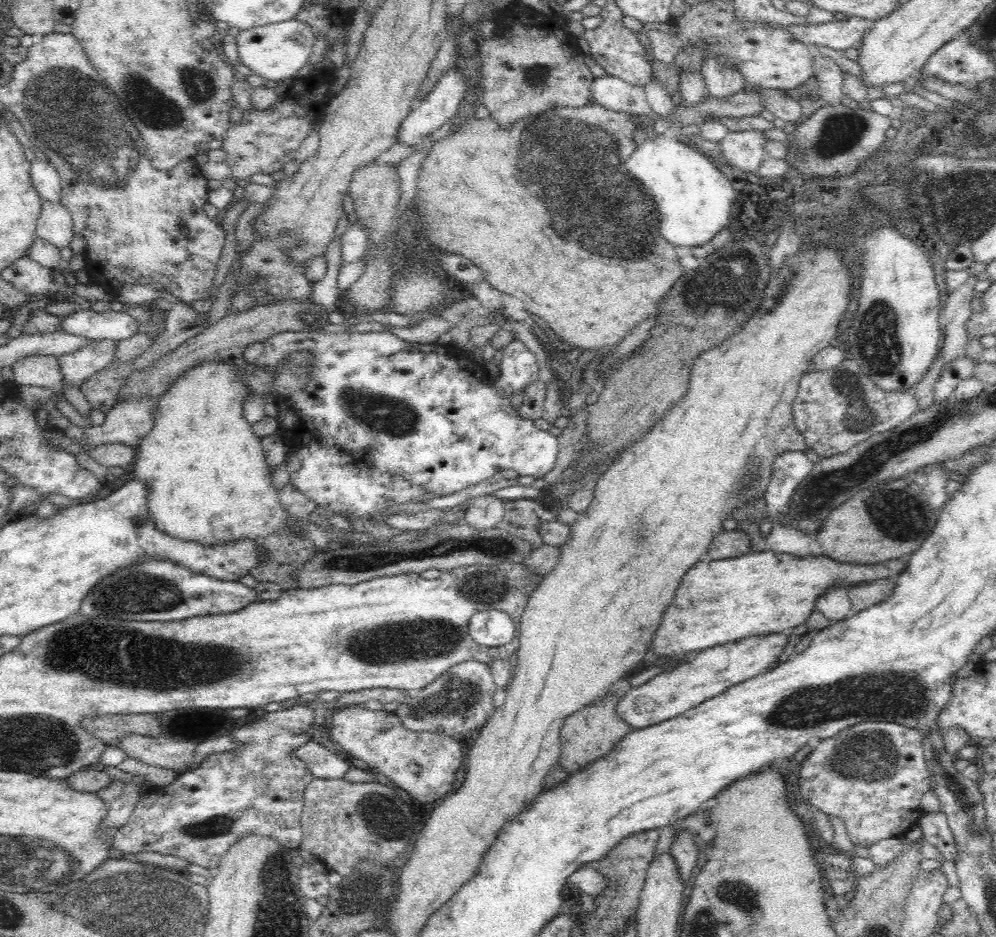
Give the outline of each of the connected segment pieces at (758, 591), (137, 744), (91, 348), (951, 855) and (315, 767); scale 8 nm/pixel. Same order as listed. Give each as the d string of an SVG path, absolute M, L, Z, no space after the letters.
M772 550L750 552L736 558L723 558L711 562L696 562L692 566L676 590L674 602L670 602L666 612L662 615L662 626L656 630L652 638L652 650L656 658L666 658L672 654L681 655L683 652L692 655L714 646L724 645L726 642L735 642L750 636L764 636L787 632L802 624L814 610L816 598L826 592L830 586L846 584L850 587L856 582L873 582L877 579L896 579L906 569L906 562L888 560L882 564L870 566L856 566L834 562L828 556L794 557L794 555L777 553Z
M129 734L121 738L117 744L125 754L137 758L146 764L160 768L177 770L190 770L203 763L206 758L197 758L196 744L194 742L176 742L172 738Z
M113 340L92 341L81 349L57 357L60 372L63 376L63 388L75 386L79 390L81 384L95 372L114 364L117 342Z
M942 811L923 814L917 822L922 828L924 842L935 846L946 860L957 861L957 846L955 838Z
M311 740L292 750L292 755L303 760L315 777L342 778L348 772L348 763L336 750L331 751Z

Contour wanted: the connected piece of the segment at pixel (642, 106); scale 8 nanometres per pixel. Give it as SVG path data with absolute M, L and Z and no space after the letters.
M614 75L595 79L590 91L592 99L600 106L616 112L652 116L653 110L646 101L644 87L628 83Z

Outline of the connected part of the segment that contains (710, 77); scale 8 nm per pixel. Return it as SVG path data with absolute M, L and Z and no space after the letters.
M705 60L700 72L709 97L715 100L726 100L746 88L740 71L722 60Z

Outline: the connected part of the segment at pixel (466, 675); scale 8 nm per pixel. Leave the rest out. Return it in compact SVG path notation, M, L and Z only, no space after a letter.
M477 660L459 662L428 686L420 690L407 690L407 697L398 704L394 715L410 731L463 737L463 732L480 730L492 716L495 711L492 698L496 689L489 664Z

